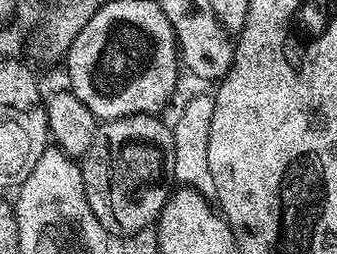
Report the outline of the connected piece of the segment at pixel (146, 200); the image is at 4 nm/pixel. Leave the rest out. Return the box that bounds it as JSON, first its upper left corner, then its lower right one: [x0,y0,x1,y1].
[79,117,174,236]

